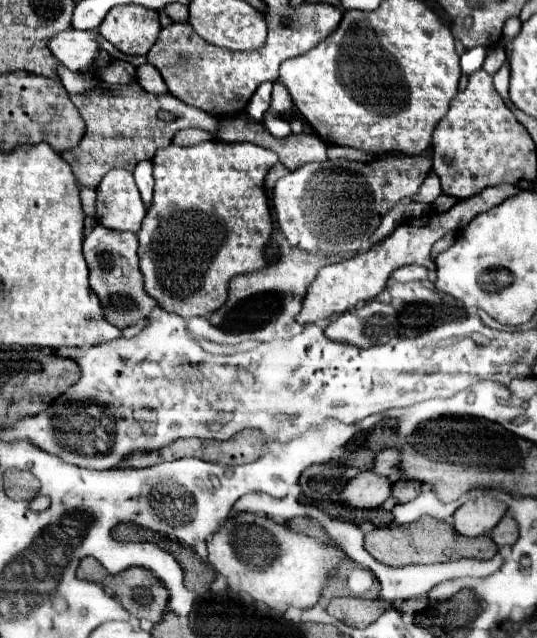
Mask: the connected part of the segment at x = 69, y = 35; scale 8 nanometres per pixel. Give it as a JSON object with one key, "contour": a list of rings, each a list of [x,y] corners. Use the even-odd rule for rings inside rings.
{"contour":[[[67,29],[49,39],[49,49],[67,69],[83,71],[99,57],[101,45],[97,41],[95,29]]]}

